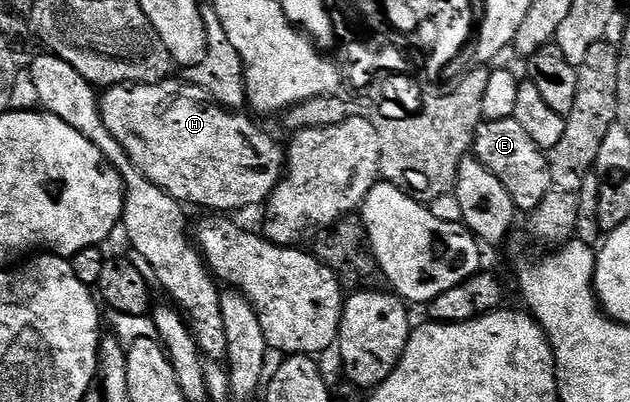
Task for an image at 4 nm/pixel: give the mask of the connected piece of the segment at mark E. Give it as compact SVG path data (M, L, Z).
M515 117L484 121L479 125L475 132L473 155L481 163L485 163L485 167L489 167L489 171L493 171L493 175L497 175L501 183L505 183L505 191L509 191L520 214L534 213L541 199L545 199L545 195L553 191L548 154L539 149L533 139L529 139L529 134L521 128L521 123L517 123Z

